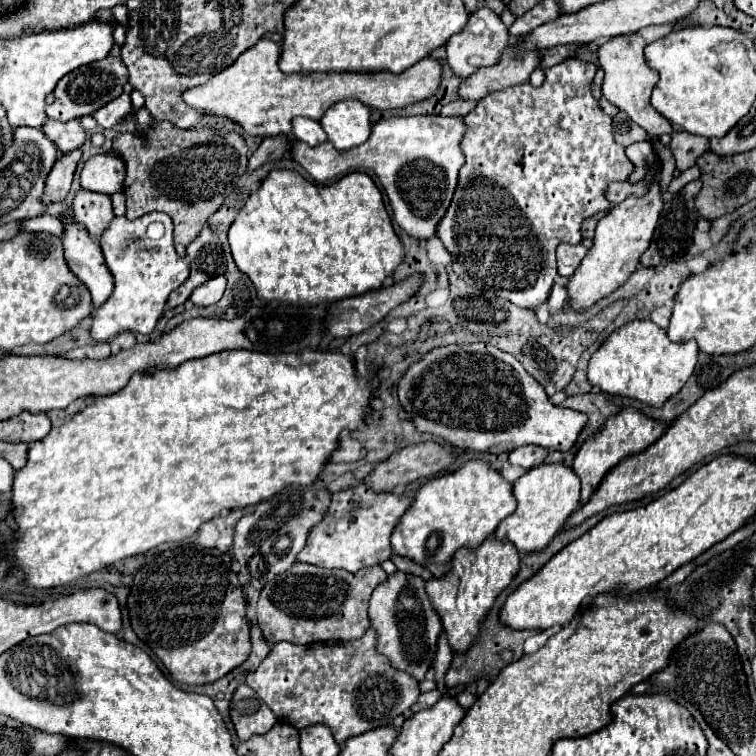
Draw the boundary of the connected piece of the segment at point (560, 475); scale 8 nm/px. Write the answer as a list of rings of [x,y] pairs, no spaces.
[[[544,463],[536,469],[528,469],[518,481],[514,481],[514,497],[518,501],[516,511],[498,525],[494,535],[498,541],[512,543],[518,553],[532,555],[546,549],[550,541],[564,531],[566,519],[580,507],[580,481],[566,465]]]

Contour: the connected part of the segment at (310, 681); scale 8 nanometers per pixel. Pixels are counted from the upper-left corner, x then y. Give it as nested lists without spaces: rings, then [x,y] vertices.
[[[372,629],[364,637],[346,643],[276,643],[260,667],[246,677],[264,703],[274,711],[280,723],[296,729],[310,725],[328,725],[338,743],[356,737],[368,729],[392,725],[396,715],[402,715],[416,703],[420,689],[408,675],[392,671],[388,659],[380,659],[374,649],[376,635]]]

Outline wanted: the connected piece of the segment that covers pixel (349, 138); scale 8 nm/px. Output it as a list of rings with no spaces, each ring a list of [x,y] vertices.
[[[344,99],[324,113],[320,125],[336,149],[352,149],[370,137],[370,109],[358,99]]]

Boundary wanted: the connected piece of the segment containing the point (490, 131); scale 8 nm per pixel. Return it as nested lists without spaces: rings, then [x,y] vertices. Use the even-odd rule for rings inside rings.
[[[574,57],[566,59],[546,69],[546,81],[542,87],[516,85],[512,89],[490,93],[464,117],[464,123],[468,125],[462,139],[466,163],[460,169],[460,183],[452,207],[448,207],[448,215],[444,215],[444,223],[438,227],[438,237],[454,259],[462,259],[454,271],[472,289],[480,283],[492,295],[506,297],[518,307],[536,311],[550,297],[556,279],[556,247],[560,243],[576,245],[582,241],[582,221],[608,209],[608,201],[604,199],[608,183],[626,181],[634,171],[624,147],[618,147],[612,139],[612,119],[600,109],[590,91],[594,73],[594,63]],[[512,261],[514,265],[520,261],[520,267],[506,271],[476,271],[510,267]]]

